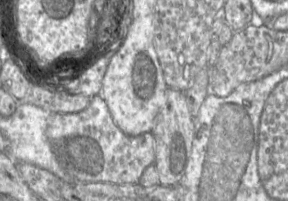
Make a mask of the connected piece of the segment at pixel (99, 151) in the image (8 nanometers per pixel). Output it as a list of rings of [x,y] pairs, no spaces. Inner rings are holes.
[[[100,95],[91,98],[89,105],[76,113],[54,113],[48,118],[46,136],[61,167],[77,182],[138,183],[144,170],[154,165],[155,140],[152,133],[139,136],[125,134],[114,122],[105,100]]]

